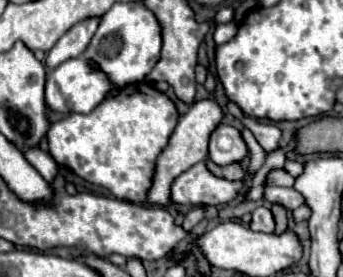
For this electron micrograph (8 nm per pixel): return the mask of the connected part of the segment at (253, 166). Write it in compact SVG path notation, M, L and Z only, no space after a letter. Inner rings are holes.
M245 128L242 132L242 136L249 149L248 173L255 174L263 165L267 153L259 145L254 135L251 133L251 131L249 131L249 129Z

